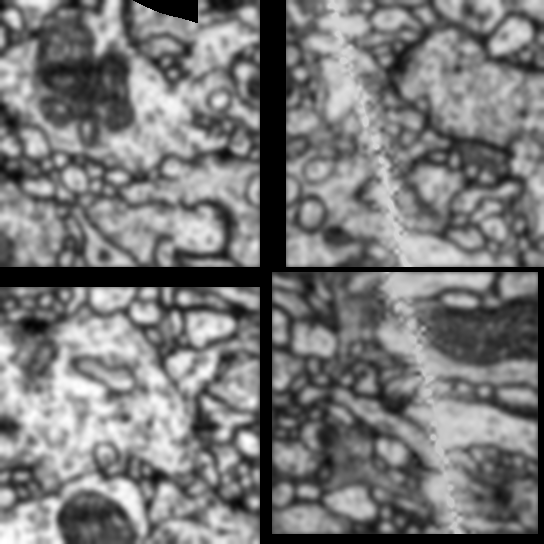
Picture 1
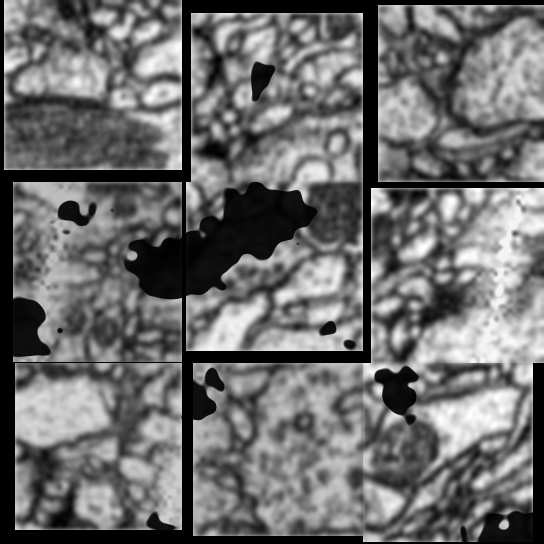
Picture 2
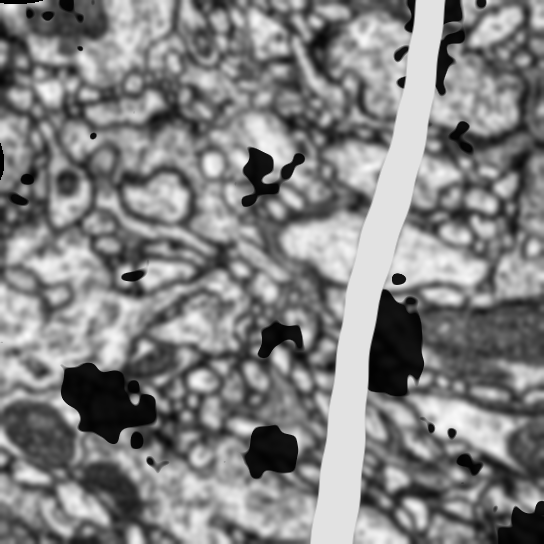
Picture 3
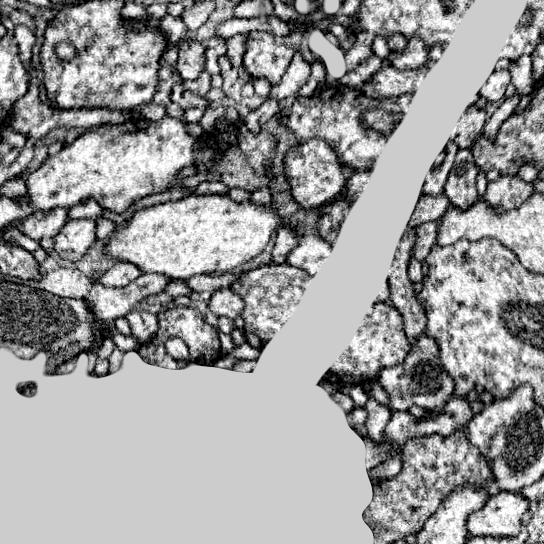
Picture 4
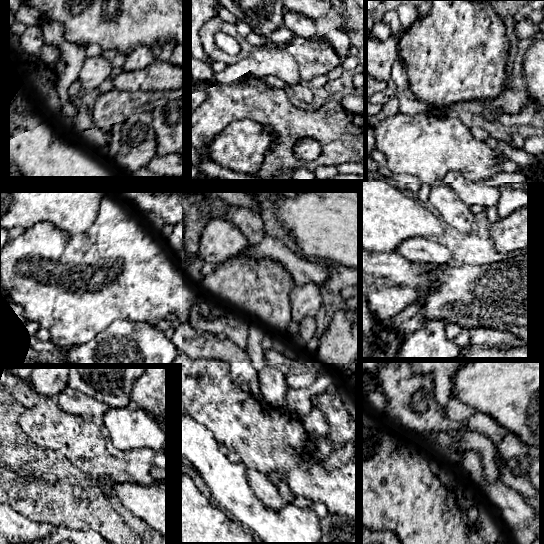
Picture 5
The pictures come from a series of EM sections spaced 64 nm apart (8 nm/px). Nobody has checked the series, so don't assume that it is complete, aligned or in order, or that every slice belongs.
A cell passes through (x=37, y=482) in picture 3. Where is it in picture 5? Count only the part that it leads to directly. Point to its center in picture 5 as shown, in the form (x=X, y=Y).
(x=77, y=403)

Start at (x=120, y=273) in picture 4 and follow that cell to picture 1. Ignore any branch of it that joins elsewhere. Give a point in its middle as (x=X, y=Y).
(x=459, y=300)

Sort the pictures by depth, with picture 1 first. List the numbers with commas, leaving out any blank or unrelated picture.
1, 3, 2, 5, 4

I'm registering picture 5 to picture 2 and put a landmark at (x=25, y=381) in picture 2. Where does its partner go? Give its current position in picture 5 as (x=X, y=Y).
(x=384, y=184)

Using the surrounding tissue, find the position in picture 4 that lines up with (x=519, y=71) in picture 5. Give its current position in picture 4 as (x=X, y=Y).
(x=24, y=80)

